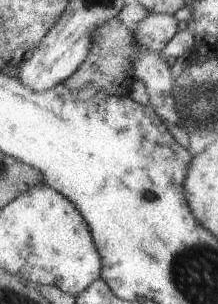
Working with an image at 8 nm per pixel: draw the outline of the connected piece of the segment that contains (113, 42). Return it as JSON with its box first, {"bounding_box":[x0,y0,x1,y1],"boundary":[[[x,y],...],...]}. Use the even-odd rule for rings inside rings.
{"bounding_box":[65,18,136,97],"boundary":[[[118,18],[107,20],[94,33],[94,40],[89,57],[85,63],[68,79],[65,85],[71,91],[81,91],[85,88],[97,88],[102,92],[121,97],[127,96],[131,85],[135,83],[136,39],[133,27],[120,21]]]}

